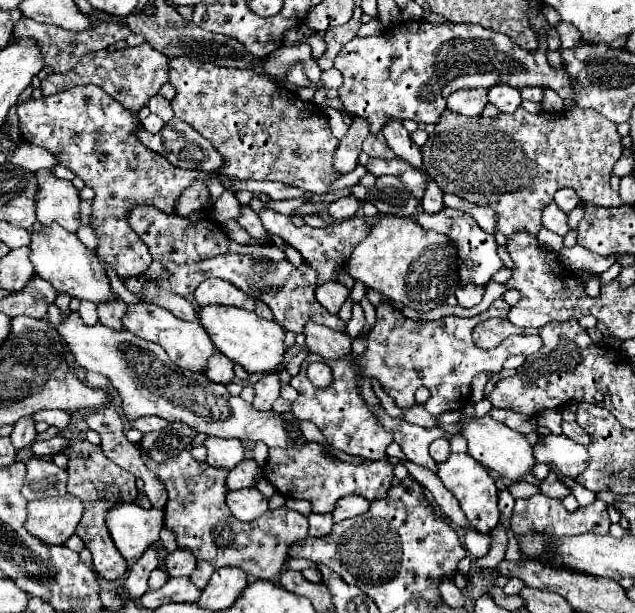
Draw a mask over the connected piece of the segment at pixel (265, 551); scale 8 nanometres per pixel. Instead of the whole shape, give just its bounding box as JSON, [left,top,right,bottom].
[139,445,307,589]

